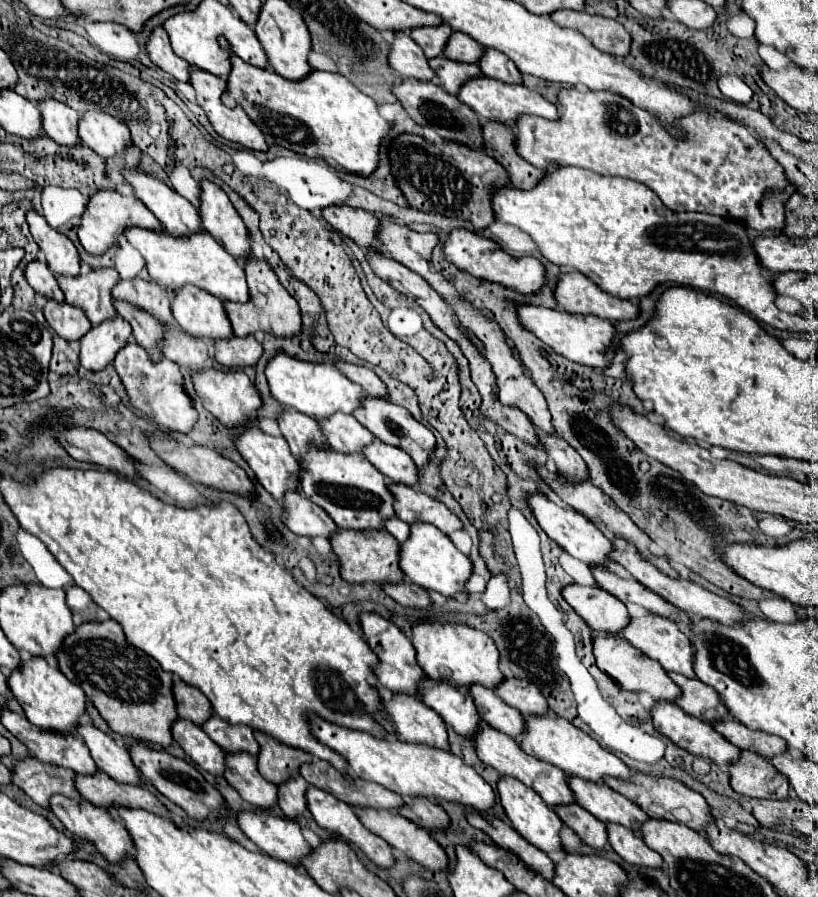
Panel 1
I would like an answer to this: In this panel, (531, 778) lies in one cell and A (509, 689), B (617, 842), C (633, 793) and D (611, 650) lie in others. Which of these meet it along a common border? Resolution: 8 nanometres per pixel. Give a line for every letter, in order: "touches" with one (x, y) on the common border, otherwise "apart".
A: apart
B: apart
C: apart
D: apart

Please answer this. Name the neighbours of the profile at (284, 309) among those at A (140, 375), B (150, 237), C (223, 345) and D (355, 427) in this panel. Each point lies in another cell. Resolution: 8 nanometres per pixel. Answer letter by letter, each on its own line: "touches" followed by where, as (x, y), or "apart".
A: apart
B: touches (247, 287)
C: touches (245, 336)
D: apart

